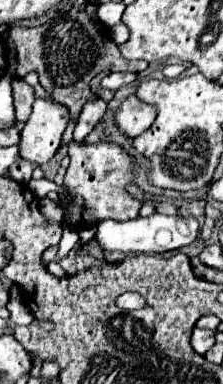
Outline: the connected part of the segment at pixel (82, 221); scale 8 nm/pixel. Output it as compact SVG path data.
M68 143L68 157L70 165L64 177L64 187L72 195L72 203L66 205L60 201L54 205L48 197L40 199L40 209L48 221L68 223L72 229L84 229L90 225L100 223L102 219L114 219L114 221L126 221L138 217L138 211L142 207L142 201L130 197L126 193L126 185L132 183L132 159L130 155L114 145L114 143Z

